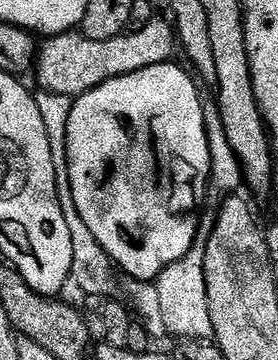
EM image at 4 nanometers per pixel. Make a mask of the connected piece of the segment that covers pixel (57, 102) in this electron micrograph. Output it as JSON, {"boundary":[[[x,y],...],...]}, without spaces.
{"boundary":[[[38,91],[35,95],[37,110],[44,119],[46,133],[49,134],[49,144],[53,155],[53,166],[55,181],[58,186],[58,202],[61,203],[61,210],[65,215],[65,222],[68,223],[69,234],[73,245],[73,266],[71,267],[71,280],[73,284],[89,296],[112,297],[117,284],[115,282],[115,268],[111,260],[104,253],[102,246],[93,238],[89,228],[81,219],[73,199],[72,186],[69,185],[69,172],[67,160],[67,132],[69,114],[72,113],[71,104],[63,95],[55,95],[52,92]]]}

